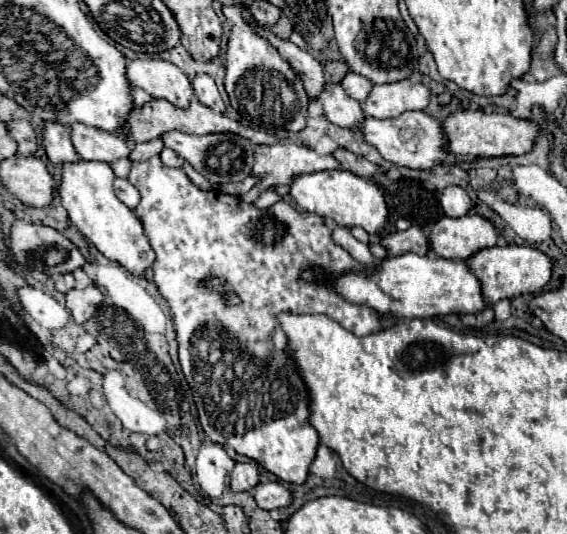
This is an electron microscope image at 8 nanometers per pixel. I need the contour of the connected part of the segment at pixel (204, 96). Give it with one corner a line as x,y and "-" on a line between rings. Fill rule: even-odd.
205,73
197,75
197,77
191,81
191,85
193,85
193,89
195,89
195,97
197,97
203,105
207,105
209,109
213,109
213,111
217,111
217,113
225,113
223,99
221,99
221,95
219,95
219,91
217,91
217,87
215,87
215,81
213,81
209,75
205,75

